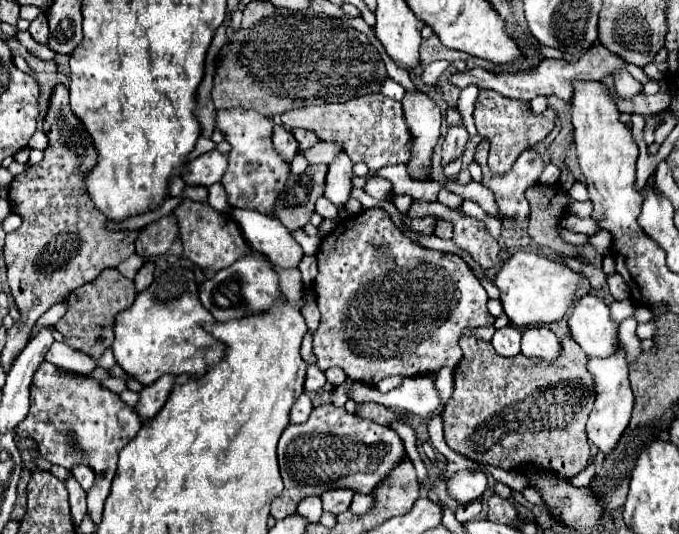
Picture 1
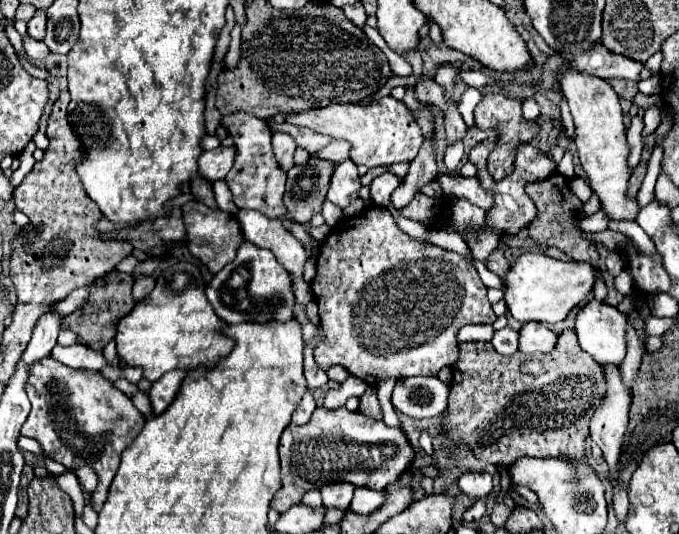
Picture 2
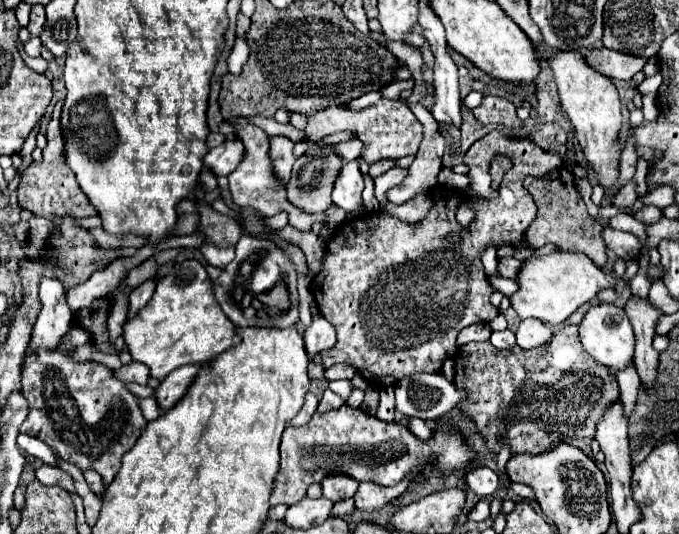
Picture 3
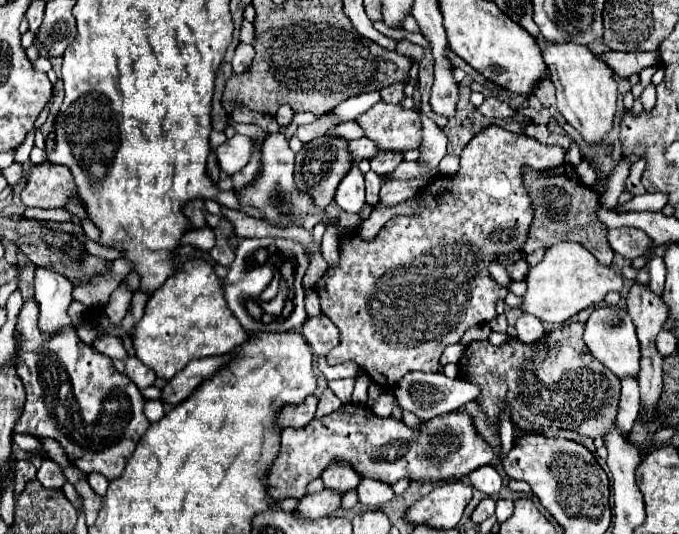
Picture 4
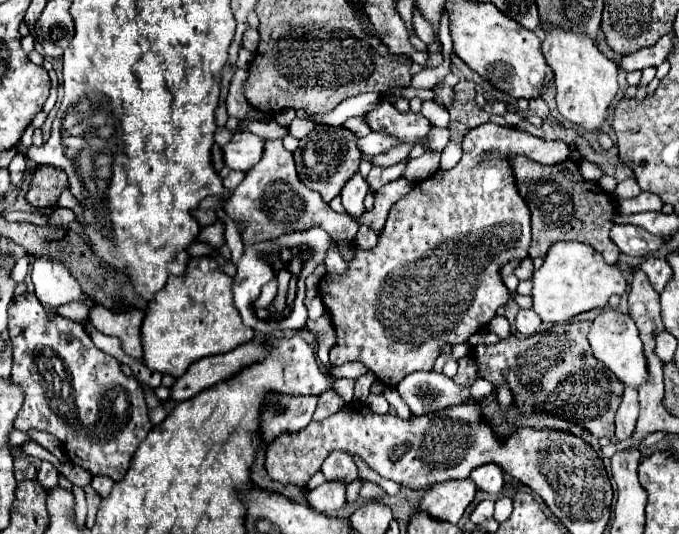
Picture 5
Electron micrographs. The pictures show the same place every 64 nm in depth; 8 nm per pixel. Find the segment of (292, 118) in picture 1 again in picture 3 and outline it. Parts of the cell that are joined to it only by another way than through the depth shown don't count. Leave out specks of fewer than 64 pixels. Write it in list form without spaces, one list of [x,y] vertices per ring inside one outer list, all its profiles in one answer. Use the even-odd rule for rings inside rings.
[[[380,98],[376,104],[358,112],[350,110],[344,104],[334,104],[326,110],[310,114],[310,120],[306,126],[306,134],[310,140],[320,140],[326,134],[334,134],[342,130],[352,132],[352,136],[364,144],[362,160],[366,160],[368,164],[374,164],[378,160],[398,160],[404,156],[414,156],[422,142],[422,124],[402,100]]]

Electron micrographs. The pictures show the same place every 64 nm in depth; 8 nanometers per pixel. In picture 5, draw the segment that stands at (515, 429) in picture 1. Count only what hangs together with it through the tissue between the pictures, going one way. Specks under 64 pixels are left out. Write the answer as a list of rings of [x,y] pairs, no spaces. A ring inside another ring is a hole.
[[[590,320],[566,322],[550,326],[530,338],[508,336],[498,344],[476,344],[470,348],[470,356],[478,366],[476,376],[492,382],[494,388],[506,382],[518,410],[526,410],[528,414],[540,410],[570,420],[596,438],[612,438],[614,416],[624,384],[592,356],[586,340],[588,330]]]

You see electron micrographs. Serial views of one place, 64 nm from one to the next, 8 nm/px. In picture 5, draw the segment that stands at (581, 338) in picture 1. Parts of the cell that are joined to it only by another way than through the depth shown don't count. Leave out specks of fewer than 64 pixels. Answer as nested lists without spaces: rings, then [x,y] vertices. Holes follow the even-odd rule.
[[[602,308],[600,314],[592,320],[588,342],[592,346],[592,354],[600,362],[604,362],[624,384],[638,388],[640,384],[646,382],[646,358],[644,358],[642,340],[638,336],[638,328],[634,320],[628,314],[622,314],[614,308]]]

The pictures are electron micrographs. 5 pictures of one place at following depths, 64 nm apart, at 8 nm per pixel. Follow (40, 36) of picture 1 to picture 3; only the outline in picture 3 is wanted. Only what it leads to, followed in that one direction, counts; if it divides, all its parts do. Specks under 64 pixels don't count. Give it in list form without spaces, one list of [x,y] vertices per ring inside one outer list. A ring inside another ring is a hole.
[[[36,4],[32,6],[32,14],[30,14],[30,24],[28,24],[28,30],[32,36],[40,36],[42,28],[44,28],[44,22],[46,22],[46,16],[44,16],[44,6]]]

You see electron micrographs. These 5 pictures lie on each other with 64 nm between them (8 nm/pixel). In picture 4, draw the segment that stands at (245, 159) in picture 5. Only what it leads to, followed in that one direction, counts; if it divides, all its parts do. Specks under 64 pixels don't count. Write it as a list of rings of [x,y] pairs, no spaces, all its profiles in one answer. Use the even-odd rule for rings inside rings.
[[[234,134],[230,140],[226,140],[222,146],[214,148],[218,166],[222,172],[226,172],[228,176],[232,176],[234,172],[242,170],[250,156],[252,156],[252,140],[248,136],[242,134]]]

